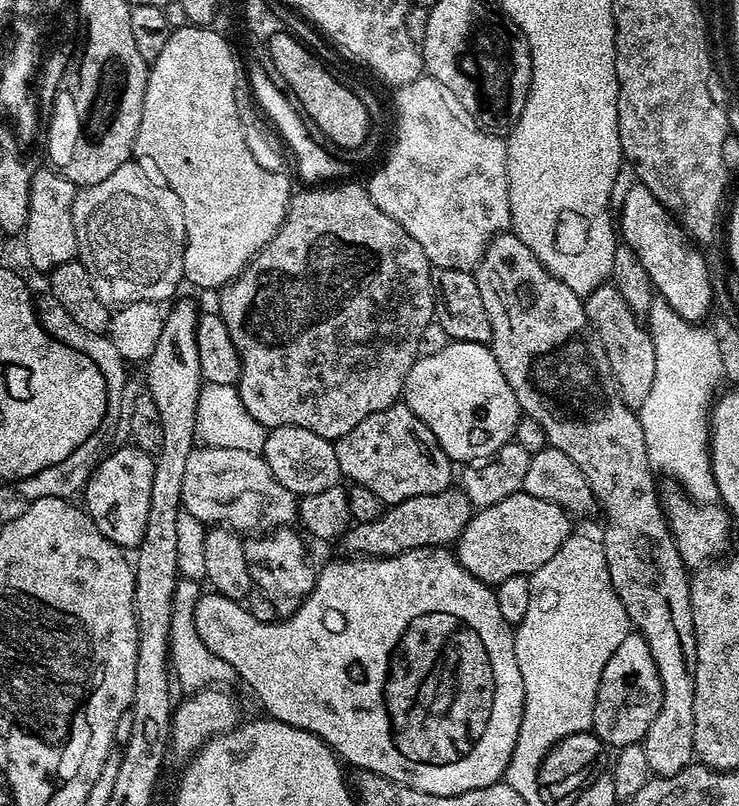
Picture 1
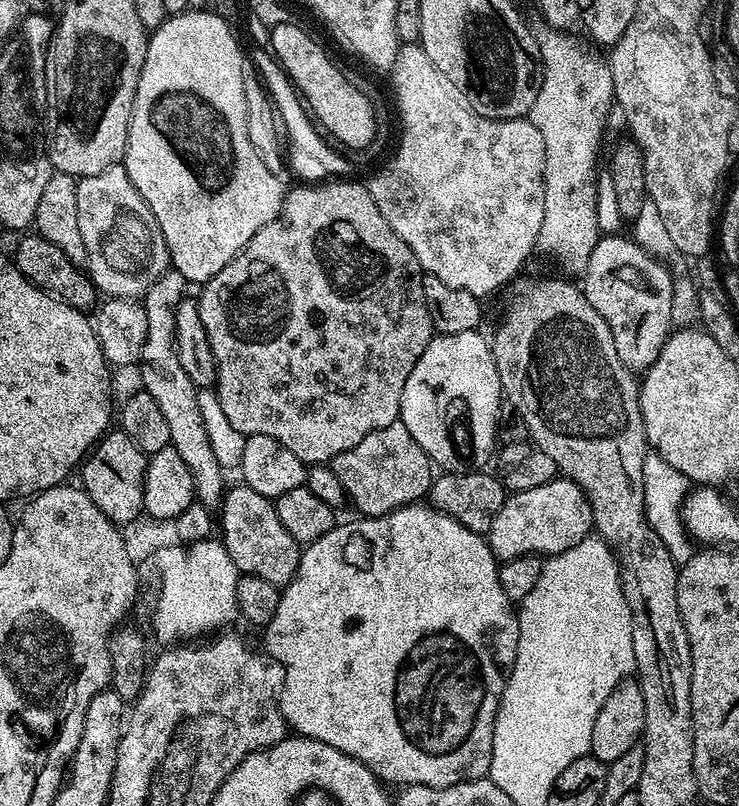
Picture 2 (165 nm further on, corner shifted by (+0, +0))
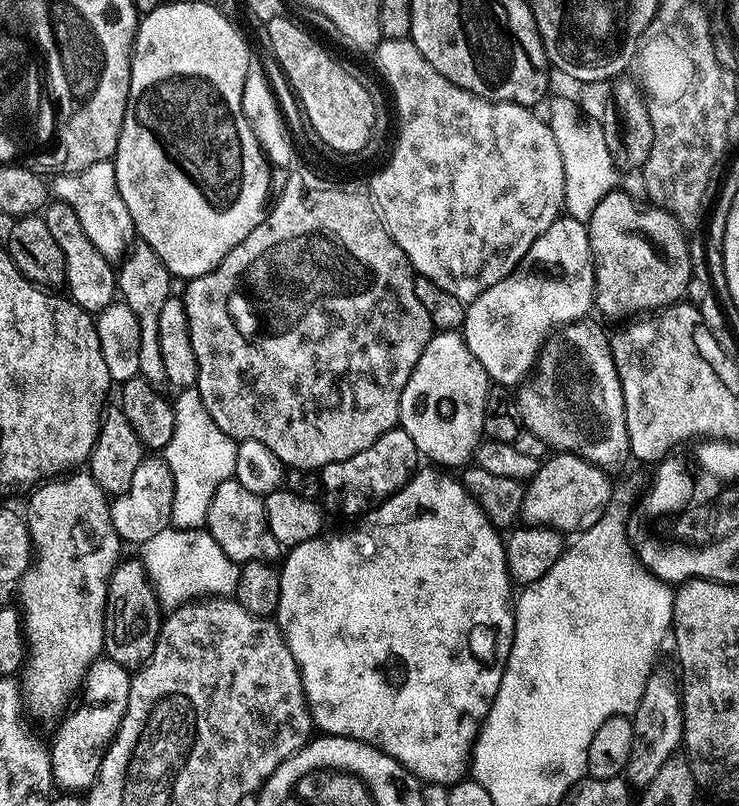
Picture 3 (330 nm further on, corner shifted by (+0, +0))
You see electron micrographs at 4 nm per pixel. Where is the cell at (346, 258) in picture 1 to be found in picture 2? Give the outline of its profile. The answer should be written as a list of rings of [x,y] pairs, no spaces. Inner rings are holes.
[[[340,178],[335,182],[313,183],[311,186],[300,186],[285,195],[280,212],[235,258],[214,278],[199,289],[198,303],[202,314],[202,326],[206,326],[206,338],[210,338],[210,350],[216,363],[216,382],[214,391],[218,402],[222,402],[222,411],[245,438],[254,434],[266,434],[274,438],[286,450],[298,454],[305,466],[327,464],[342,450],[350,450],[350,446],[358,446],[366,434],[374,434],[374,430],[382,430],[382,426],[390,426],[400,419],[402,406],[402,390],[406,390],[406,378],[410,378],[410,370],[414,370],[414,362],[422,358],[422,350],[434,335],[430,322],[430,314],[426,310],[426,298],[422,294],[422,282],[425,273],[420,267],[418,258],[414,258],[414,250],[394,234],[390,222],[382,218],[382,210],[374,202],[367,187],[363,183],[351,184],[351,179]]]

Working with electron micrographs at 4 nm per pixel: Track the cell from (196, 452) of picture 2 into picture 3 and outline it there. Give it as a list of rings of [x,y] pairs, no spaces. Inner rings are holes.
[[[143,242],[137,243],[131,255],[119,265],[116,277],[116,287],[122,302],[134,312],[134,318],[138,320],[138,330],[142,334],[142,347],[138,357],[139,376],[157,386],[168,384],[166,366],[162,366],[162,354],[158,350],[158,314],[162,314],[163,304],[173,295],[172,283],[174,277],[162,258],[158,258],[158,254],[154,254],[154,250],[150,250],[150,246]]]

